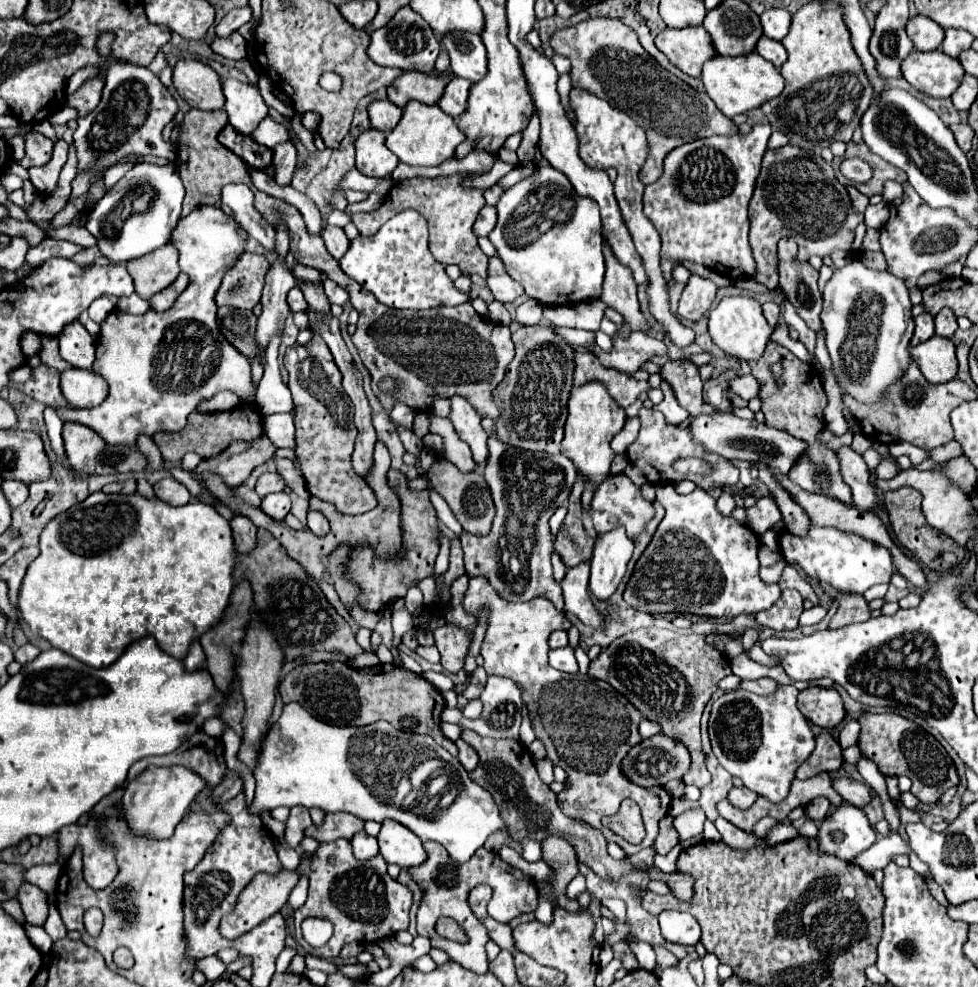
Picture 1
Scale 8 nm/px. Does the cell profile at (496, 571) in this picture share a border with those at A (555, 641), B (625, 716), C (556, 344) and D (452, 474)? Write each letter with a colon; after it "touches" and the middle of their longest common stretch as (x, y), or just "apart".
A: apart
B: touches (518, 601)
C: touches (522, 450)
D: touches (494, 508)

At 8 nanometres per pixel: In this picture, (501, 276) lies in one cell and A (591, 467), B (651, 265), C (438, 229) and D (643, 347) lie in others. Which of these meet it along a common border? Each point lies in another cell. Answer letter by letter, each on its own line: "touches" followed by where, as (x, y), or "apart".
A: apart
B: apart
C: touches (487, 268)
D: apart

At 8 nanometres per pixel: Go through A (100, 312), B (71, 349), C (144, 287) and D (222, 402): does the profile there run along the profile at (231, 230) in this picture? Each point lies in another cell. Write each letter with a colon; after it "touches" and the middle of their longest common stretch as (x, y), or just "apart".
A: touches (108, 314)
B: touches (94, 353)
C: touches (178, 255)
D: touches (216, 394)

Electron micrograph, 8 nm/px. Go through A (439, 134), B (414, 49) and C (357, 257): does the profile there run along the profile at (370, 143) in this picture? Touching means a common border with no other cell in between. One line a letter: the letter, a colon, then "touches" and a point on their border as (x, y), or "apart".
A: touches (389, 148)
B: apart
C: apart

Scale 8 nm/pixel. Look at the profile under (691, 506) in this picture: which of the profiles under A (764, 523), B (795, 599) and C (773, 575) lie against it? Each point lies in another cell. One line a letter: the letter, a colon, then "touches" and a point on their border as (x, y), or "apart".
A: touches (752, 529)
B: touches (771, 605)
C: touches (764, 580)

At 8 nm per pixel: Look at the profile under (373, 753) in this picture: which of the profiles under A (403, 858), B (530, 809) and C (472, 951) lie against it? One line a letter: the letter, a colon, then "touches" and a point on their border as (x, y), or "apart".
A: touches (405, 826)
B: touches (495, 804)
C: touches (449, 853)

